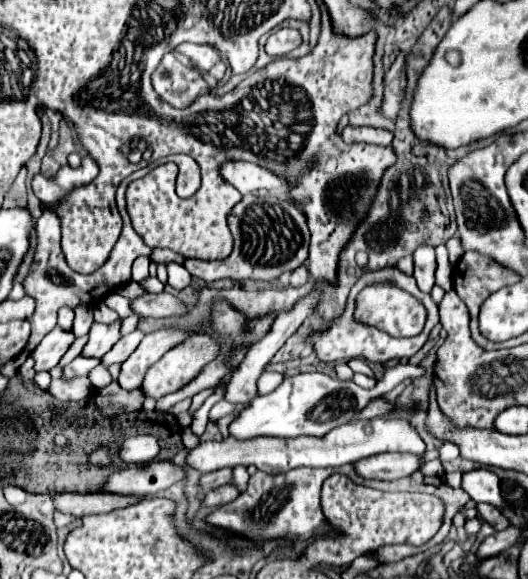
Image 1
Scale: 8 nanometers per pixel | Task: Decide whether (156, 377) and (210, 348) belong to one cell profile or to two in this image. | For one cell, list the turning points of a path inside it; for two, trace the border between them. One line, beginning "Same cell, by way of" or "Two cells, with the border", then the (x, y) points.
Same cell, by way of (181, 361)

